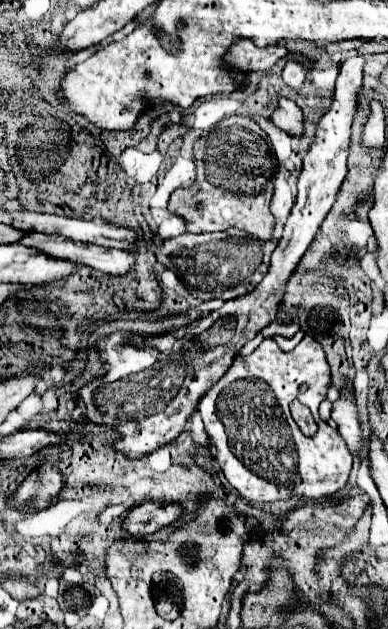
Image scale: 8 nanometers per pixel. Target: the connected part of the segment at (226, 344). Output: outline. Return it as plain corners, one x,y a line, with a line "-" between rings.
353,54
339,70
331,108
317,122
315,140
303,156
303,170
297,182
297,202
285,224
283,238
271,256
271,266
263,282
253,292
227,300
223,308
209,312
185,328
177,328
161,336
115,332
113,342
101,350
101,358
109,362
109,372
85,386
79,392
77,404
83,410
95,410
93,420
97,424
123,434
123,440
115,444
119,452
139,458
153,452
157,446
175,442
183,434
191,414
197,410
203,394
227,372
227,366
231,366
243,344
273,322
291,272
313,242
345,180
351,124
361,92
361,68
361,54

